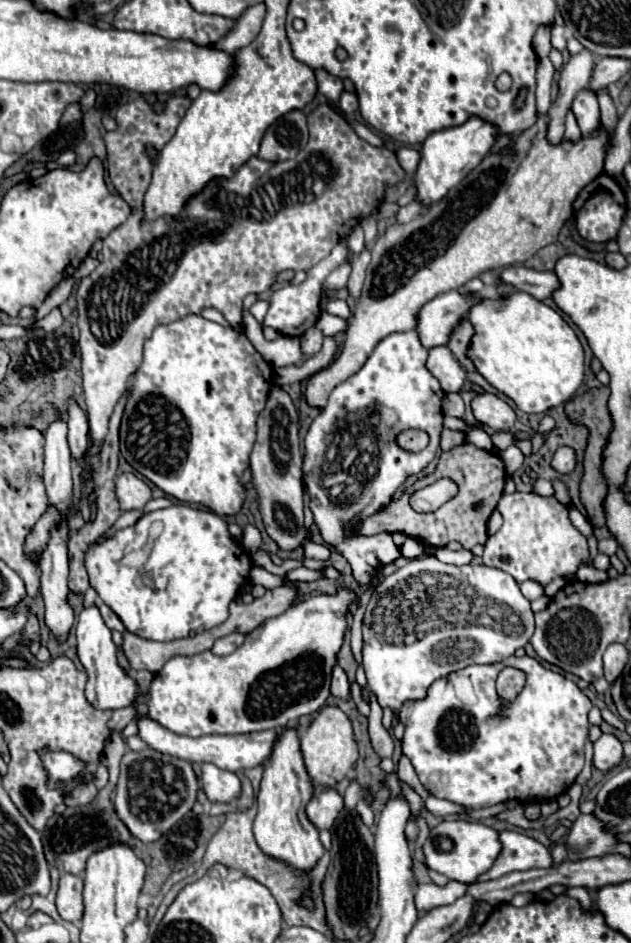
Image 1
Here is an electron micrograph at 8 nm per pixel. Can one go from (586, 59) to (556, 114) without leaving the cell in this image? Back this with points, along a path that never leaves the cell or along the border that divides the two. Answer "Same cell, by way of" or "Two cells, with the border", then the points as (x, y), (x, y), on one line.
Same cell, by way of (569, 87)

